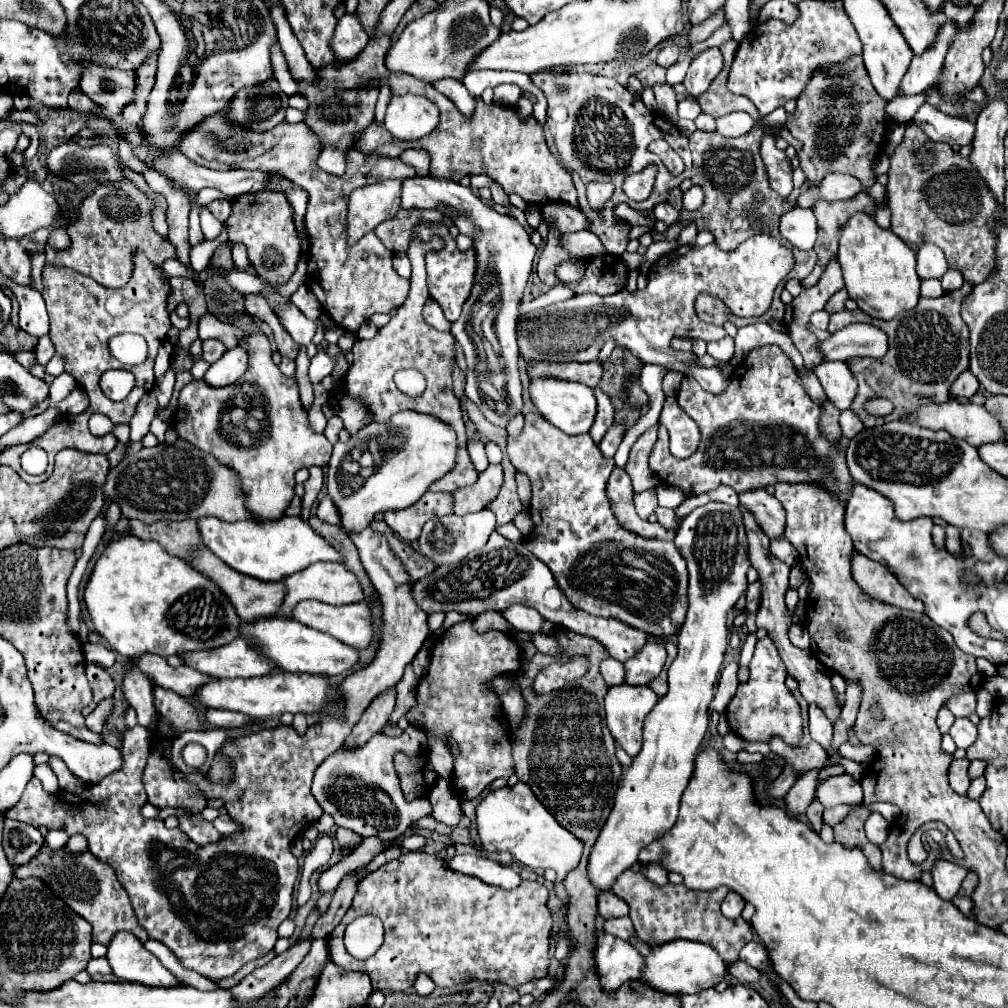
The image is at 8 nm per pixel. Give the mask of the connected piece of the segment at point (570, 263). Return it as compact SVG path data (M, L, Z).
M564 260L556 266L556 276L562 284L580 282L586 274L586 260Z

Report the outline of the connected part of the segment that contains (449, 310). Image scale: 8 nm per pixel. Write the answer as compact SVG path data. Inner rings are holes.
M420 224L414 228L412 236L420 236L420 240L424 240L424 242L430 242L432 236L440 236L444 240L444 248L440 252L428 252L426 270L428 270L430 296L442 306L446 320L452 322L460 316L462 304L468 298L468 292L472 288L472 280L474 280L474 272L476 272L476 264L472 264L474 262L474 250L458 252L456 240L448 234L448 228L444 224Z

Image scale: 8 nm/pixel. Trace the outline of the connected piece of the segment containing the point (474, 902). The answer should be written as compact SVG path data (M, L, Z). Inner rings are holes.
M408 852L398 860L392 860L378 870L362 878L352 906L344 914L342 922L332 930L328 938L330 960L344 970L364 970L372 980L374 990L402 992L414 986L418 974L426 974L440 988L456 988L474 980L498 980L508 986L518 986L534 978L544 978L548 974L548 944L552 930L552 914L546 908L548 890L544 884L522 880L514 890L504 890L498 886L484 884L474 876L452 870L446 862L438 860L428 852ZM372 914L384 922L384 944L378 952L360 962L344 950L344 930L348 922L358 916Z

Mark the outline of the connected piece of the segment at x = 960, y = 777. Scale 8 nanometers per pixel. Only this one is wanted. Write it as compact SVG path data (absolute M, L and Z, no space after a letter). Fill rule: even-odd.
M962 758L962 760L954 760L948 770L949 784L952 790L958 792L960 796L966 796L970 782L972 782L968 776L968 766L970 766L970 762L966 758Z

